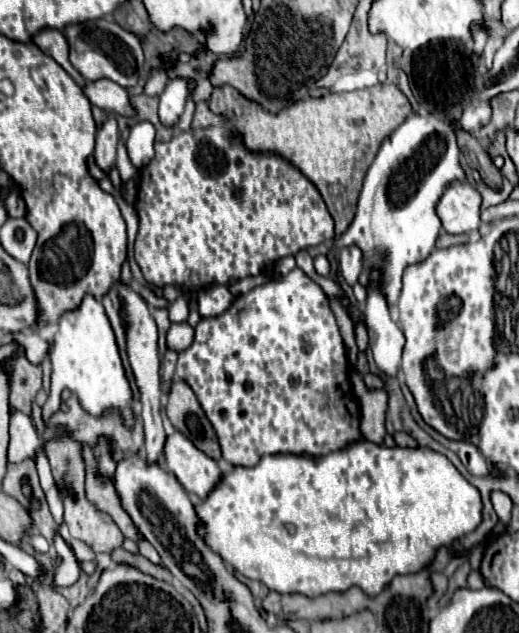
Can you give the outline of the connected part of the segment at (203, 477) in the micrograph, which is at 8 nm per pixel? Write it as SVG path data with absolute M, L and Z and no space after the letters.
M180 431L168 435L164 445L166 469L176 475L180 485L196 499L206 499L222 481L222 471L214 459L198 451Z

